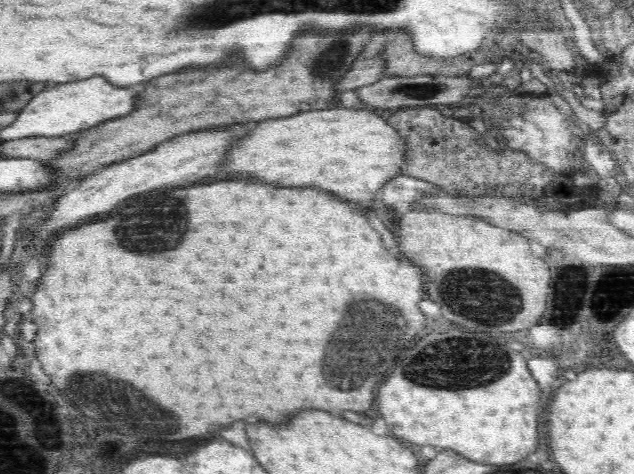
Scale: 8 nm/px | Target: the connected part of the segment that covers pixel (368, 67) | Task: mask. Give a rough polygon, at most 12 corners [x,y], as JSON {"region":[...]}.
{"region":[[381,56],[358,58],[335,84],[336,96],[375,83]]}

